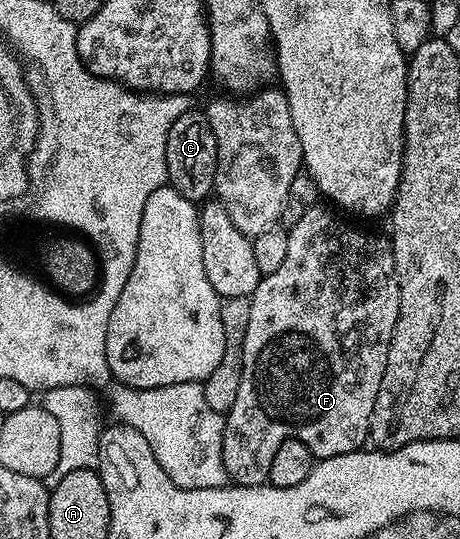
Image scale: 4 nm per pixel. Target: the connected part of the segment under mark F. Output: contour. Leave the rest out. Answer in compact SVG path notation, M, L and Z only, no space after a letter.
M325 205L307 209L294 227L288 228L287 257L275 273L264 276L254 290L249 304L251 321L247 321L247 337L243 337L243 377L239 381L239 394L235 396L235 405L231 405L229 414L224 416L223 465L230 480L238 487L259 487L268 480L271 461L275 461L275 452L285 439L298 439L311 449L314 460L320 461L339 457L343 453L362 450L369 439L371 413L375 409L375 397L387 369L387 353L395 325L399 317L399 285L397 271L393 267L393 245L388 234L376 235L373 231L364 231L361 227L352 227L349 223L340 223Z

